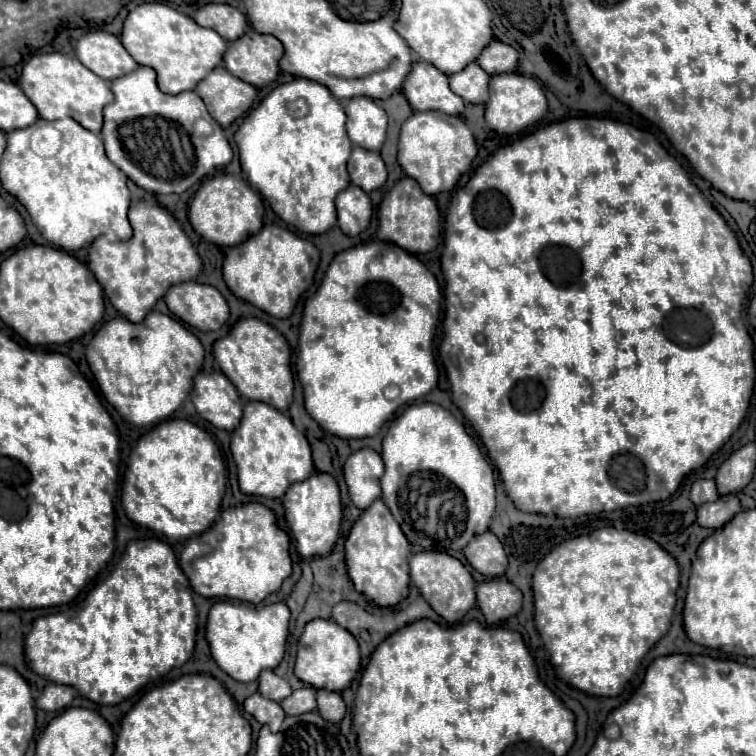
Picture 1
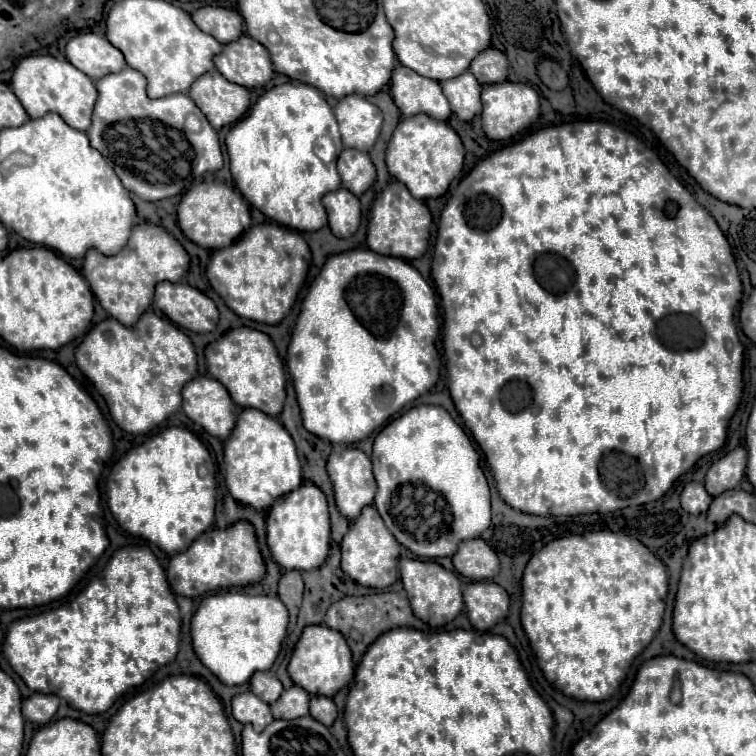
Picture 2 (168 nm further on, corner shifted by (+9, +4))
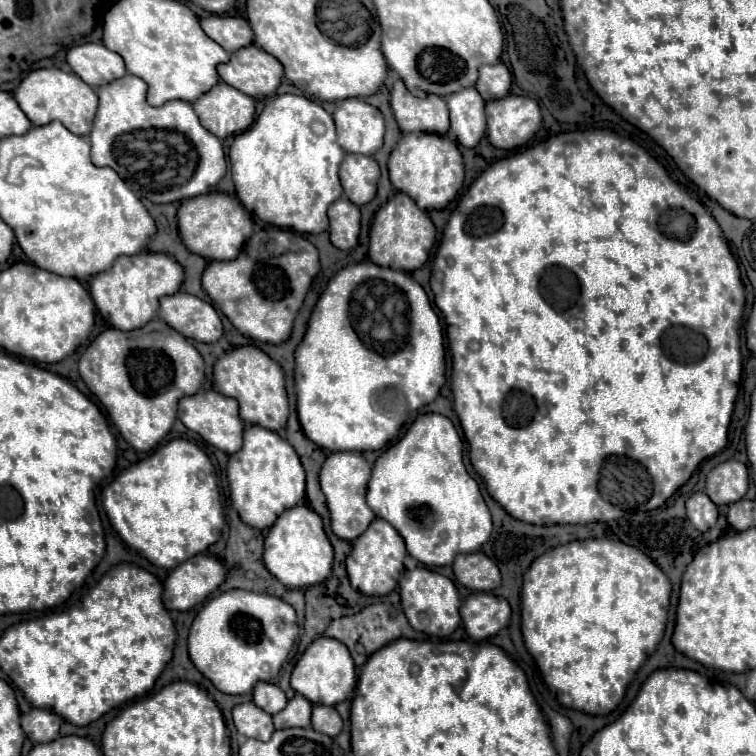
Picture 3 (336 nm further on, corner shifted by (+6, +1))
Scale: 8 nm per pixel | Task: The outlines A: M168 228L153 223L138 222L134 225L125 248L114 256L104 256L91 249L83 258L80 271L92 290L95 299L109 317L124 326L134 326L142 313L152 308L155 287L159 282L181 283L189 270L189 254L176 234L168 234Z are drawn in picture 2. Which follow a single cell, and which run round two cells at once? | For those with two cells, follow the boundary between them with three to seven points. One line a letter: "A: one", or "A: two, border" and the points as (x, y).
A: one

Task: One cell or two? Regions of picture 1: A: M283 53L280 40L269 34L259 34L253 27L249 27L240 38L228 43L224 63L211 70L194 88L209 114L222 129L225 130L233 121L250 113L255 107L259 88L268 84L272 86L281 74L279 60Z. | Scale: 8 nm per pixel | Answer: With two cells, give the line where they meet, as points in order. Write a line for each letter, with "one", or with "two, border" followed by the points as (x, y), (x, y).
A: two, border (223, 64), (229, 72), (257, 89)

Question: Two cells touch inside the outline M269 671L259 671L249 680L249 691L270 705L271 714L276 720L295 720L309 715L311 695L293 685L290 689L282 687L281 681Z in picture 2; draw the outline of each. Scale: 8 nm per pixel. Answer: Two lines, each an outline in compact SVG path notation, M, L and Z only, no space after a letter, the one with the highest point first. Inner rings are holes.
M259 671L253 674L249 680L249 691L268 705L277 702L285 688L276 677L269 671Z
M293 685L290 689L283 690L277 702L269 704L271 714L276 720L295 720L308 716L310 700L311 695L306 690Z

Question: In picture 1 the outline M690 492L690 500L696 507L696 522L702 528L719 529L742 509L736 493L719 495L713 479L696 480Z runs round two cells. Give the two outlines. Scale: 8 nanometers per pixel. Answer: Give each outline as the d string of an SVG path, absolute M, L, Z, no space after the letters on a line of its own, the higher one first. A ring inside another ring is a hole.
M713 479L696 480L692 484L690 492L690 500L695 504L695 507L707 502L715 502L715 499L720 498L715 480Z
M736 493L720 495L715 502L707 502L696 507L696 522L699 527L714 530L733 519L742 509Z

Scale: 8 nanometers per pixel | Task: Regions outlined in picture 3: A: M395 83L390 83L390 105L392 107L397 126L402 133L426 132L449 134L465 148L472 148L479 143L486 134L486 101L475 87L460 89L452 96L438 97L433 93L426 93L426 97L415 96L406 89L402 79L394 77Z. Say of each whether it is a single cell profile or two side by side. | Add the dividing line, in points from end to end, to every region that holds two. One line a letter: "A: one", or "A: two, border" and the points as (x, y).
A: two, border (444, 98), (448, 109), (449, 133)

